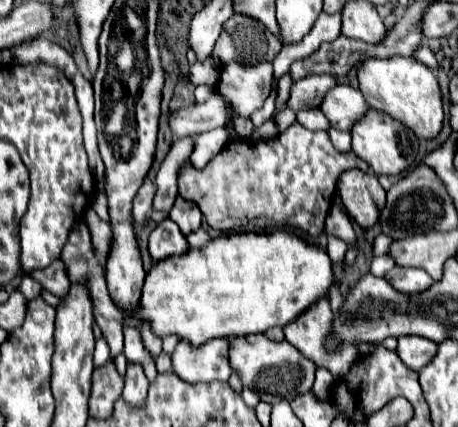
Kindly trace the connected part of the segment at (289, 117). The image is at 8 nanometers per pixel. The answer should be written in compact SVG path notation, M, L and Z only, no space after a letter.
M285 107L285 109L281 109L281 111L277 111L277 113L273 115L273 121L275 121L279 133L283 133L283 131L295 121L295 111L291 111L291 109Z

